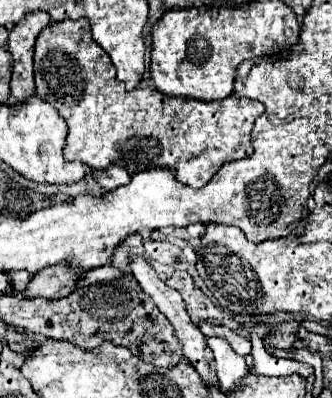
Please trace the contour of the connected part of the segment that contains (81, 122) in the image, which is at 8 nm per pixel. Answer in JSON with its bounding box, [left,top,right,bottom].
[34,18,264,188]

